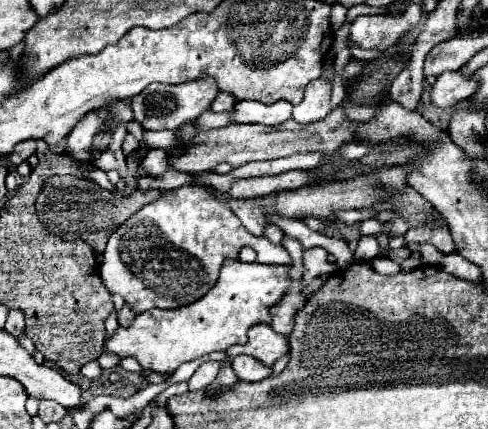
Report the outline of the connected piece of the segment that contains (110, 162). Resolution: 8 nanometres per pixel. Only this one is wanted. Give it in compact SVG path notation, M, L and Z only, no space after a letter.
M122 100L122 102L110 102L110 106L102 106L102 110L94 110L90 114L86 114L84 118L78 120L78 124L72 128L72 132L66 136L66 152L72 154L74 158L88 162L92 160L92 164L96 168L102 170L116 170L120 174L120 178L126 182L126 189L122 194L130 196L134 190L138 188L137 179L132 176L132 172L126 168L126 156L122 152L122 142L128 134L128 122L134 120L134 114L130 110L130 100Z

